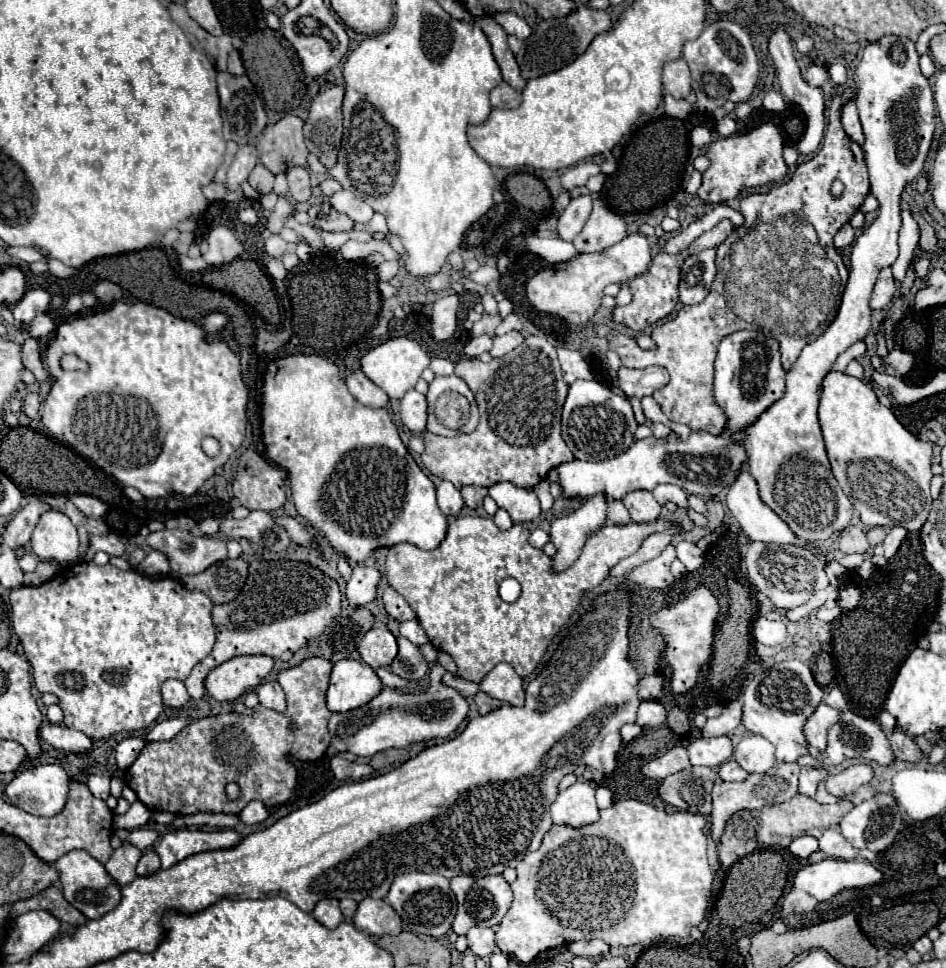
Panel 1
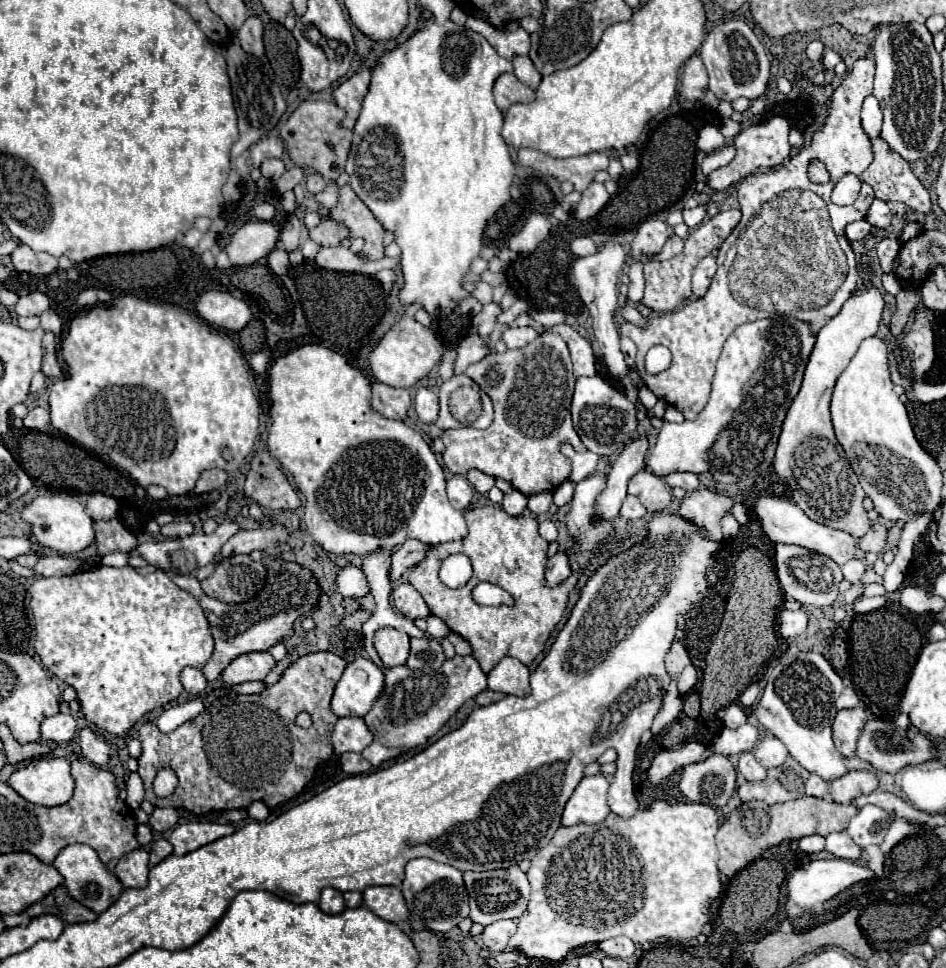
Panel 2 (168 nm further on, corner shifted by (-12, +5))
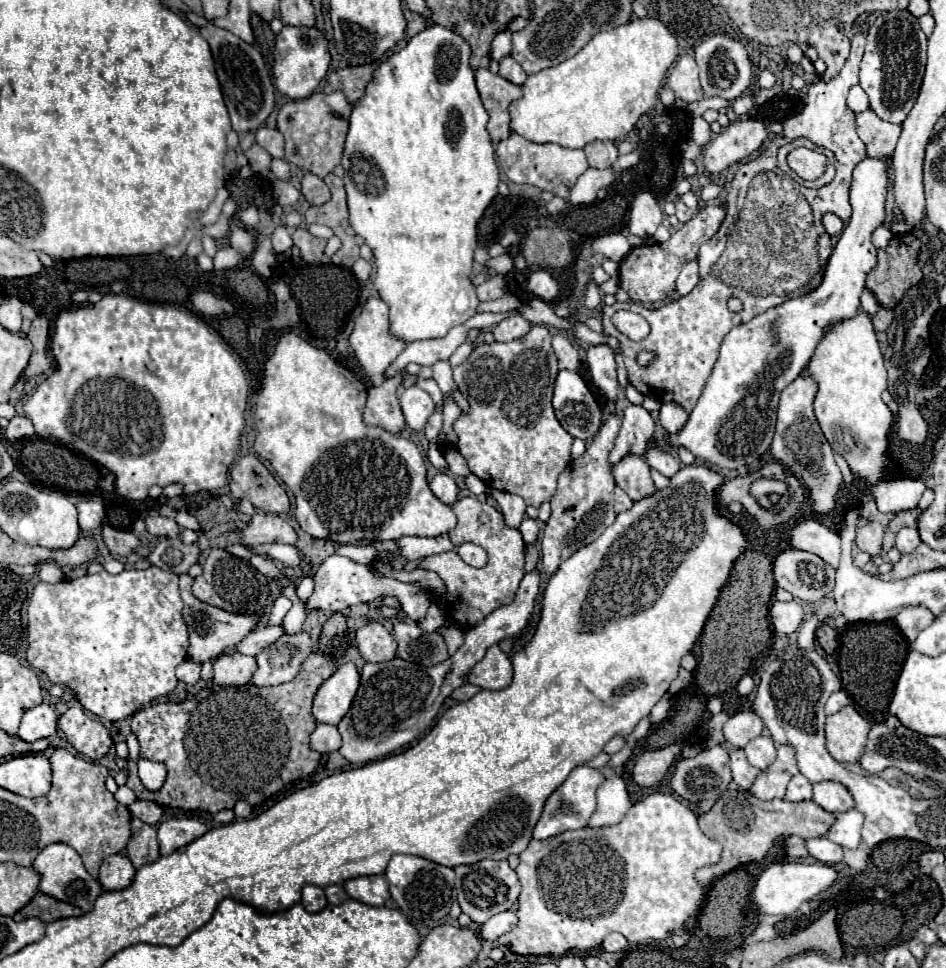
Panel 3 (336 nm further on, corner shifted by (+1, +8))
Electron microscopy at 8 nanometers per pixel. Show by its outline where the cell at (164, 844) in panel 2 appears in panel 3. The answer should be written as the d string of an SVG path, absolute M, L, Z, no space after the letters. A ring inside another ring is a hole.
M132 818L132 836L126 846L126 856L130 858L134 868L140 868L148 862L156 862L160 858L156 828L138 818Z

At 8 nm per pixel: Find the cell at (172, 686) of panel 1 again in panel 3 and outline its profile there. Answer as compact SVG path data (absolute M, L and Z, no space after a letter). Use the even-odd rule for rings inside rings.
M184 660L176 668L176 676L178 676L178 680L182 680L186 684L196 684L200 680L200 670L202 670L202 664L192 662L192 660Z

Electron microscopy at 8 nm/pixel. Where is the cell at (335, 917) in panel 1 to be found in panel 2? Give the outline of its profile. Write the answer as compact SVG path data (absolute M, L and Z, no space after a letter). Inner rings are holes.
M327 887L321 891L321 901L319 901L319 909L329 913L329 915L337 915L345 909L345 901L343 901L343 893L333 889L333 887Z

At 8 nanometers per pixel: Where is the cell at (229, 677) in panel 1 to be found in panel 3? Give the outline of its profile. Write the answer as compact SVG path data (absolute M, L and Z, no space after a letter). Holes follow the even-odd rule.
M232 652L228 656L220 656L214 664L214 684L220 686L244 686L252 680L252 674L256 672L256 660L254 656L244 656L238 652Z

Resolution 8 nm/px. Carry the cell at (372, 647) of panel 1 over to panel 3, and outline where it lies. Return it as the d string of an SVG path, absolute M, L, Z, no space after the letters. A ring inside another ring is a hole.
M370 622L358 628L356 646L366 662L388 662L396 654L396 640L382 622Z

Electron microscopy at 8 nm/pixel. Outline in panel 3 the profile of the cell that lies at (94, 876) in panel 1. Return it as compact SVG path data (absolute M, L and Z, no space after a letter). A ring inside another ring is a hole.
M50 844L46 846L34 860L32 868L40 874L40 886L38 890L46 896L52 896L56 900L68 902L72 906L82 908L84 912L90 912L94 908L94 900L102 894L102 886L98 880L94 880L82 866L82 860L78 852L66 844Z

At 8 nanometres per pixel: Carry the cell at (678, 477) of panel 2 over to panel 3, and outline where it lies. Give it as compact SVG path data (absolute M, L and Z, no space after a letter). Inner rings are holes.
M652 440L648 442L648 448L644 452L646 456L646 462L650 464L650 468L656 468L658 472L662 472L664 476L674 476L680 468L682 468L682 462L672 456L670 452L666 452L664 448L658 448L658 446L652 446Z

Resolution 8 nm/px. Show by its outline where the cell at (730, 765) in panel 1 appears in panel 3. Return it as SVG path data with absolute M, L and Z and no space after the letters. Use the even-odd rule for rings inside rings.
M734 748L730 750L730 770L732 770L732 780L742 788L742 790L748 790L752 786L752 782L758 778L760 770L754 768L748 760L746 760L746 754L744 750L740 748Z

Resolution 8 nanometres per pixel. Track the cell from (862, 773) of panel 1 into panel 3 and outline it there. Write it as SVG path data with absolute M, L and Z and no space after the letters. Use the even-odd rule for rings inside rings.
M820 782L820 784L816 784L812 800L818 806L822 806L826 812L832 812L832 814L848 812L850 808L854 808L854 800L852 800L850 792L838 782Z

